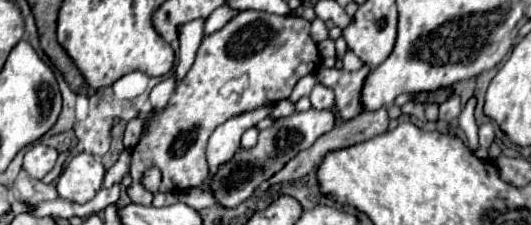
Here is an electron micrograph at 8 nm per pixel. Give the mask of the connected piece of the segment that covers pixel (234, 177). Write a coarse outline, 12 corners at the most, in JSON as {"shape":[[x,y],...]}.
{"shape":[[331,110],[275,120],[211,182],[225,208],[335,126]]}

